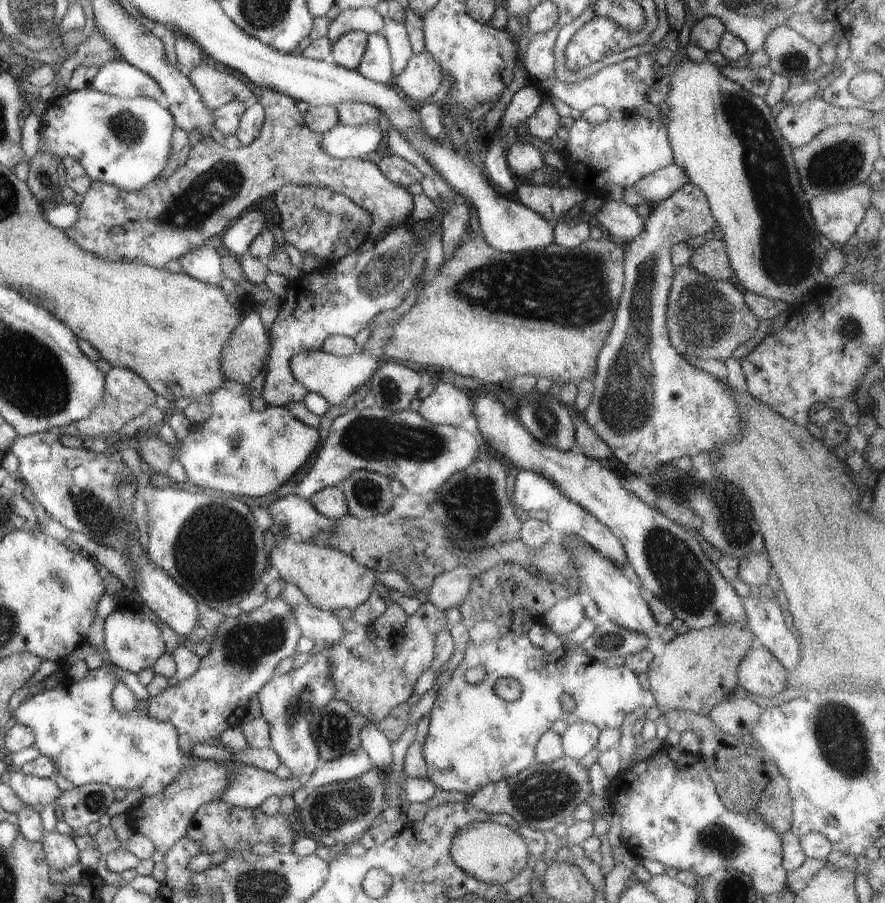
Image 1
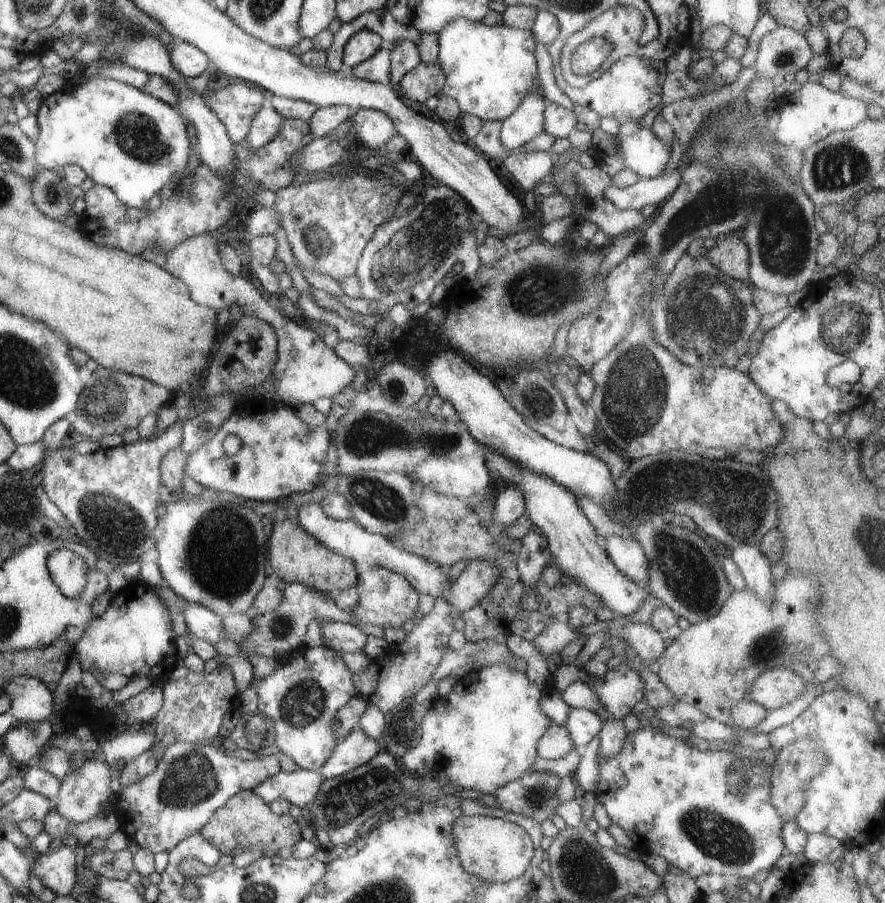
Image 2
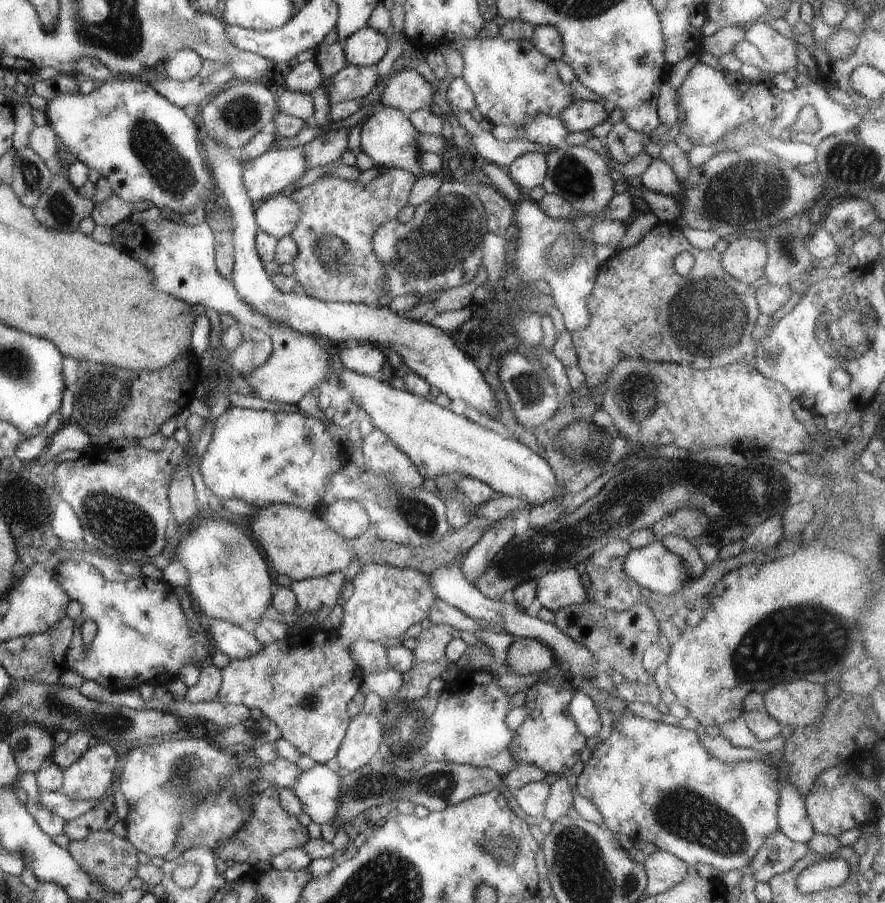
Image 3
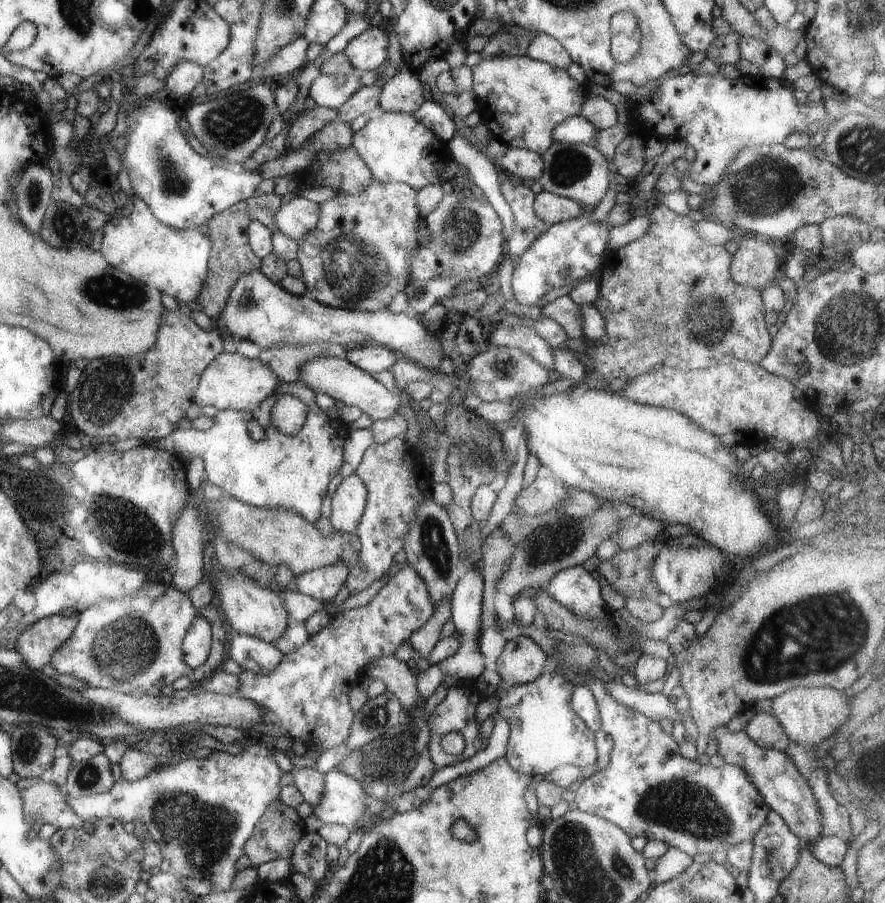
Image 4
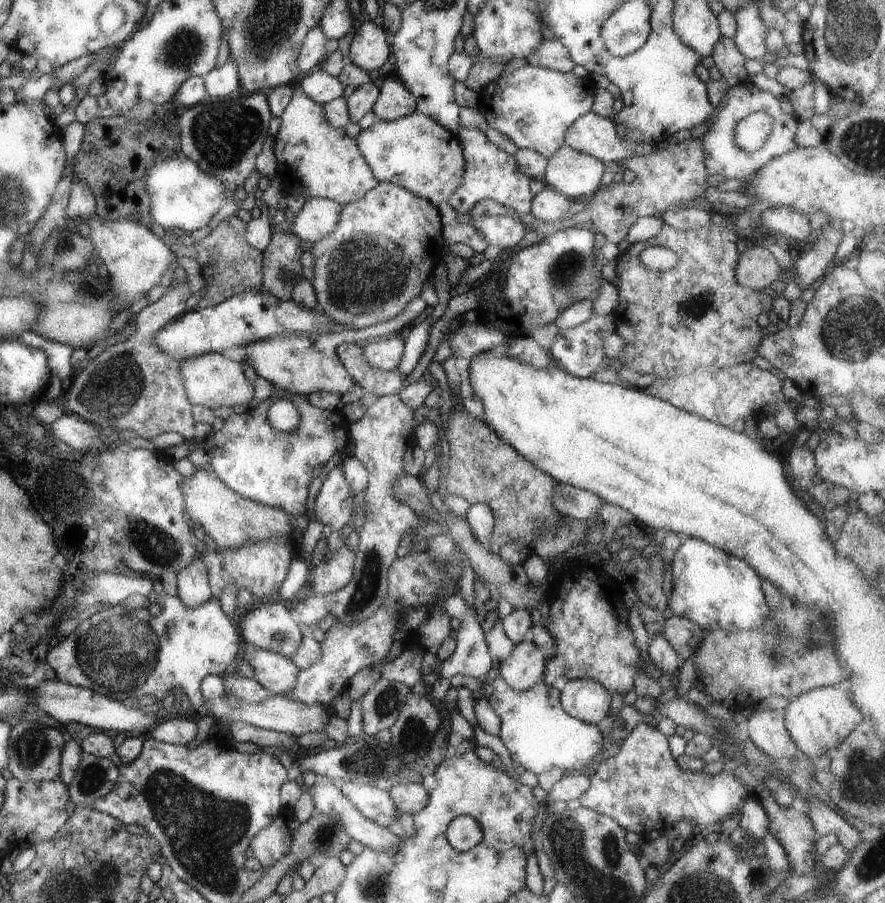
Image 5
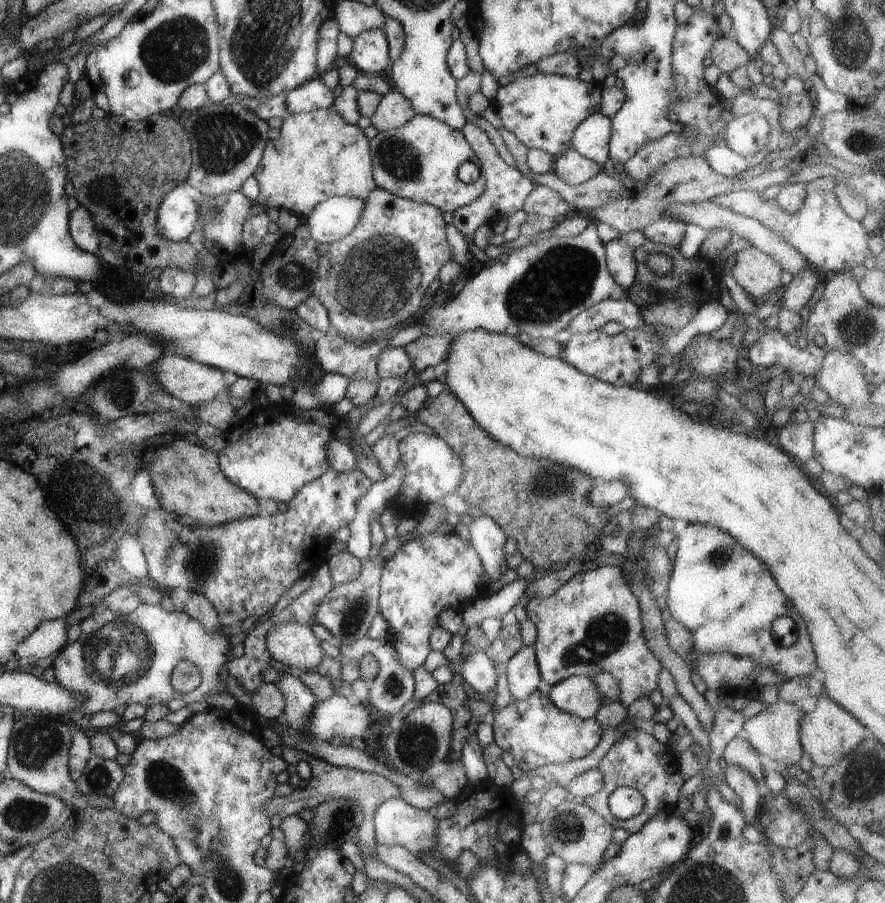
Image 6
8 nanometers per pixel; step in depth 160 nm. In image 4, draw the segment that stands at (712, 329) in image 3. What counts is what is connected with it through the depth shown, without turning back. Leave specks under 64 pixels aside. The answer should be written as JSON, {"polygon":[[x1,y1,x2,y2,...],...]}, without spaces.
{"polygon":[[665,205,650,209,647,215,650,227,637,240,612,252,606,250,600,262,598,293,592,304,603,317,604,333,599,340,586,340,586,355,591,366,585,366,585,376,629,379,659,367,690,371,727,364,735,359,758,364,772,344,763,319,760,291,741,286,730,277,728,268,732,256,723,245,701,240,687,215,675,214]]}

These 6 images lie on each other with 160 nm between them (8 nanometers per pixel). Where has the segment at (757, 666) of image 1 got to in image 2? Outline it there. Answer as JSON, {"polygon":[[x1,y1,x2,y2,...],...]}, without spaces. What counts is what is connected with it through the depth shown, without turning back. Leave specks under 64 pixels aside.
{"polygon":[[777,667,758,674,753,679,749,694,751,701,759,703,772,712,797,698,802,694,804,688,804,680,791,669]]}

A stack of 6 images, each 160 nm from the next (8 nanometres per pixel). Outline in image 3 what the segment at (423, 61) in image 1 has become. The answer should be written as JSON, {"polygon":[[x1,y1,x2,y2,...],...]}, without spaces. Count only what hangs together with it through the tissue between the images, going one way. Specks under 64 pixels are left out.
{"polygon":[[413,69,393,73,383,87,379,104,400,110,406,116,420,108,433,107,434,90,428,80]]}

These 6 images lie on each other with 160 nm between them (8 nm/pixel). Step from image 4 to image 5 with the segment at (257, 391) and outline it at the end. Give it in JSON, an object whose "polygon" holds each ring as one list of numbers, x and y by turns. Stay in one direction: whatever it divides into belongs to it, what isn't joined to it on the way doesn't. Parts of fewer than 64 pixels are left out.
{"polygon":[[218,352,193,355,192,357,181,361,178,366,178,375,180,376,185,396,192,405,201,405,214,409,219,406,245,404,245,408,247,409,248,404,251,402,253,383,250,383,244,378,240,363,225,358,225,356,222,356]]}

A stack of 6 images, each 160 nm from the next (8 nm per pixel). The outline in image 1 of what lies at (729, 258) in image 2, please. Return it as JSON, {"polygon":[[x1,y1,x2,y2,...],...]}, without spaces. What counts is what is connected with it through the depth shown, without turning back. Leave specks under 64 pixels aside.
{"polygon":[[723,239,706,240,701,246,694,248,687,266,710,279,731,280,732,270]]}

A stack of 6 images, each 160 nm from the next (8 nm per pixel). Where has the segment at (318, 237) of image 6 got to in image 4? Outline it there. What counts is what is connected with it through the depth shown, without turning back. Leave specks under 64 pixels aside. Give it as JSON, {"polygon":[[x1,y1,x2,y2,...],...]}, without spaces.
{"polygon":[[293,197,276,209,273,222,287,238,301,240,317,224,318,204,302,197]]}

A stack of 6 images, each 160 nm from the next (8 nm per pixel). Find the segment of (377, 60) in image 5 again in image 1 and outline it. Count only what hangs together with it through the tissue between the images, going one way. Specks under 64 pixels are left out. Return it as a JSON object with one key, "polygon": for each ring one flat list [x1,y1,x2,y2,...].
{"polygon":[[361,31,346,32,332,42,327,62,355,71,366,49,367,35]]}

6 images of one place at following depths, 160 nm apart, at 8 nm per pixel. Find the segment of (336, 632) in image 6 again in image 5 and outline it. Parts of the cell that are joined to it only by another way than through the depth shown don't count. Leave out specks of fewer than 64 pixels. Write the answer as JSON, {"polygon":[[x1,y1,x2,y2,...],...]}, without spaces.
{"polygon":[[396,393,376,398,371,406,347,428,353,456,366,468,368,477,363,496,364,521,355,532,358,536,357,552,350,581,335,592,307,596,290,604,296,623,315,626,324,616,332,616,345,626,353,626,365,620,376,608,386,602,386,574,395,560,395,549,401,534,408,526,420,528,415,514,406,504,392,495,392,480,402,472,403,453,413,444,413,411,399,400]]}

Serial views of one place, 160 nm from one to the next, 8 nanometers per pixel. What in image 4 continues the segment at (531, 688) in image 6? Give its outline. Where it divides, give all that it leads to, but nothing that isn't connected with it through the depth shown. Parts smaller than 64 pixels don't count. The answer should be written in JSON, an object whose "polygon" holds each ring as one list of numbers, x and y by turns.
{"polygon":[[515,634,495,660,501,682,522,685,536,679,546,666,546,654,529,637]]}

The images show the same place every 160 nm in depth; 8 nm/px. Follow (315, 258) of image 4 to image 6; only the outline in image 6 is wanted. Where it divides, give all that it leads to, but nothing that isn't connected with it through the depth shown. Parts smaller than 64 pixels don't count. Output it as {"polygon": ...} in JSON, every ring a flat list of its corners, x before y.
{"polygon":[[375,186,363,200,364,209,356,227,353,228,347,236,340,238,338,241,333,241,331,244,328,244,323,248,327,251,330,268,324,278,323,284,316,292,316,296,319,299,319,302,326,308,328,318,331,318,331,324,328,324,329,332,337,334,345,340,365,343,373,335,382,336,393,328,397,329,408,324,409,320,412,320,411,316,412,314,415,314,415,311,419,308,419,304,421,304,421,300,423,300,423,294,427,286,432,280,435,280,435,277,437,277,437,273,439,272,439,268,441,268,447,260,452,258,452,252,449,248,448,242,446,241,446,234,444,231,446,223,443,221,442,212,438,208,425,203,416,203,415,201,395,196,389,191]]}

